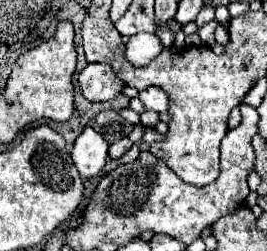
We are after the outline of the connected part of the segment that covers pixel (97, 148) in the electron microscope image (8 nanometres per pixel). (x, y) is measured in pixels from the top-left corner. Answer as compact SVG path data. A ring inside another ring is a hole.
M86 127L74 147L72 147L72 161L80 171L82 179L90 179L90 177L98 177L104 171L106 159L108 159L108 143L104 141L104 137L94 131L92 127Z

